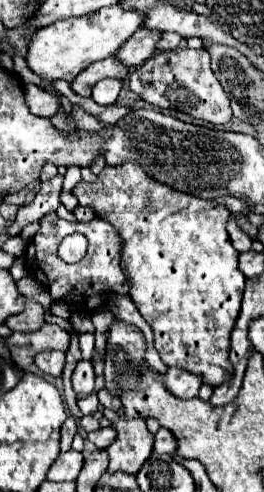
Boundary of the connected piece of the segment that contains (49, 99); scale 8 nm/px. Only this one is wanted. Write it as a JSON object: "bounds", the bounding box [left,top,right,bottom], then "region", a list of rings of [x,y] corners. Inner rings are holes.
{"bounds":[25,84,61,118],"region":[[[35,84],[25,86],[25,100],[27,100],[29,110],[35,116],[43,116],[43,118],[55,116],[59,112],[59,108],[61,108],[61,102],[59,102],[59,98],[55,94],[49,94],[49,92],[41,90]]]}

